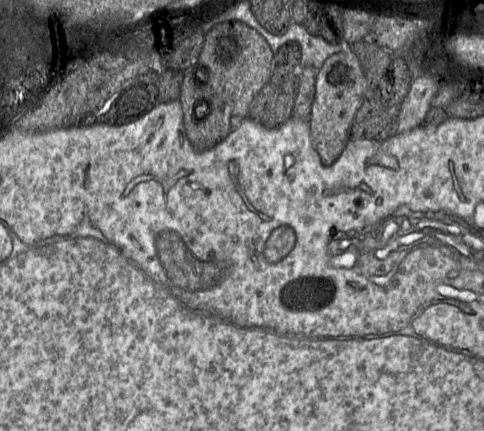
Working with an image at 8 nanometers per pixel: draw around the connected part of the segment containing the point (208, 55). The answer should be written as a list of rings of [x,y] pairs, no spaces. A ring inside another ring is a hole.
[[[225,21],[205,35],[198,58],[198,66],[204,70],[204,81],[196,77],[197,68],[183,72],[184,81],[178,99],[182,105],[186,136],[197,152],[215,147],[249,117],[254,99],[270,82],[274,57],[264,37],[241,21]]]

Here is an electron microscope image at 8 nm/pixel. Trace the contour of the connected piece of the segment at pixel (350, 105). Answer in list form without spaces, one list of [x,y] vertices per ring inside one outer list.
[[[345,48],[329,56],[318,70],[309,125],[311,143],[324,166],[332,165],[346,147],[354,116],[363,102],[365,91],[365,74],[350,49]]]

